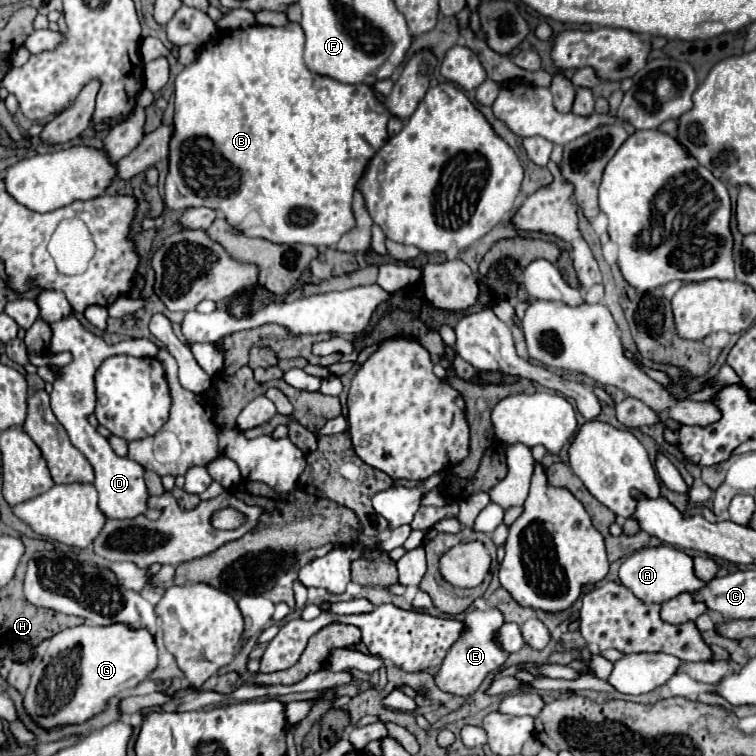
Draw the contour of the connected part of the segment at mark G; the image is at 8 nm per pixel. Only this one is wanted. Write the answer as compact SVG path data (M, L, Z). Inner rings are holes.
M120 623L108 627L80 625L64 629L48 641L46 653L32 671L22 707L44 731L86 723L102 713L108 701L120 691L144 681L154 671L156 661L158 647L146 629L132 631Z

